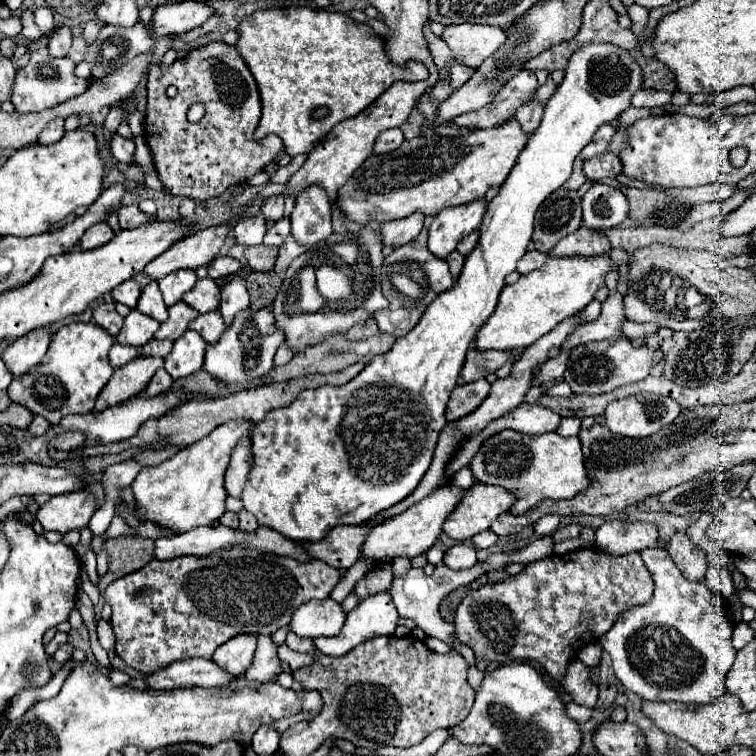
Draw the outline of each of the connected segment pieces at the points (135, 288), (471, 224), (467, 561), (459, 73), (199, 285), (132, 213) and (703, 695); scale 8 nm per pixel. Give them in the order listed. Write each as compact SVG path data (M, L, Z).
M128 279L122 285L114 287L114 291L110 295L114 297L116 303L124 303L130 309L134 309L136 303L138 303L138 297L140 297L140 285L134 279Z
M472 201L470 205L456 205L454 209L442 209L430 225L428 249L444 259L452 253L462 237L472 233L486 213L486 201Z
M454 545L444 553L444 565L448 565L450 569L468 569L478 561L476 551L468 545Z
M454 63L452 69L450 69L450 87L452 87L454 91L460 89L472 75L474 75L474 71L472 71L470 67L466 67L466 65L462 65L462 63Z
M198 279L194 289L184 293L184 303L188 303L198 313L208 313L220 305L220 287L212 279Z
M122 205L118 209L118 225L120 225L120 229L134 229L134 227L146 223L146 221L152 221L152 219L156 219L156 217L142 213L136 205Z
M644 549L640 555L654 579L654 595L646 605L632 607L630 611L622 613L614 627L598 643L612 655L614 673L622 681L622 685L642 699L682 701L690 705L716 701L724 691L726 673L730 671L736 657L736 649L730 643L734 629L732 621L718 609L708 587L704 583L688 581L674 565L674 561L670 561L664 549Z

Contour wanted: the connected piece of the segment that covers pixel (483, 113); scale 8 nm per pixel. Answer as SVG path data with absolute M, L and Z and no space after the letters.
M520 69L516 73L516 77L512 77L504 85L504 89L498 91L498 97L494 97L494 101L490 101L490 105L484 105L478 111L458 115L458 119L454 119L454 123L458 127L476 125L478 129L490 129L500 123L506 123L520 105L524 105L526 101L530 101L534 97L536 89L538 89L536 75L526 69Z

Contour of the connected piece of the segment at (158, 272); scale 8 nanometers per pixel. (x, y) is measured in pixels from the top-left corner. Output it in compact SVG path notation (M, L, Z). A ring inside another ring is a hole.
M222 223L222 225L206 227L206 229L192 233L190 237L174 243L166 253L162 253L162 257L150 261L150 265L146 265L146 269L144 269L144 273L150 279L158 281L172 271L196 269L200 265L214 261L216 255L220 253L220 247L226 239L228 229L230 229L230 225Z

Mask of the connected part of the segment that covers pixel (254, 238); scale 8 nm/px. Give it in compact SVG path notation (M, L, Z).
M262 211L254 217L244 217L238 221L234 233L236 233L236 243L260 245L266 233L266 217L262 215Z

